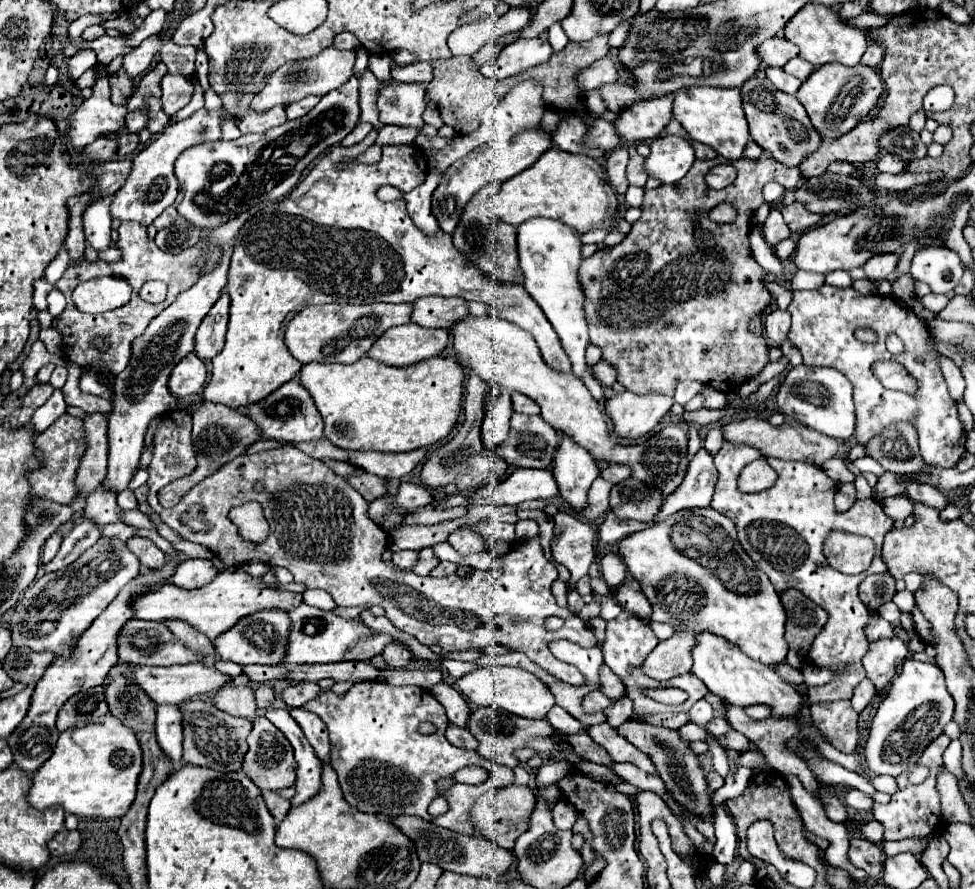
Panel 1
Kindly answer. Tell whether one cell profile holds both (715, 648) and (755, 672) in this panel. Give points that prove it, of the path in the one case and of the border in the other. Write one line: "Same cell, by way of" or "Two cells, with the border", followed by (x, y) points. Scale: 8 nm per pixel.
Same cell, by way of (719, 669)

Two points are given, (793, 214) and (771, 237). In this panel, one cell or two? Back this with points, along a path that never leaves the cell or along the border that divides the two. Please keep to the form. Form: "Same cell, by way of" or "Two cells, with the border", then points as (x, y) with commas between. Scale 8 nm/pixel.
Two cells, with the border (771, 208), (776, 208), (778, 209), (778, 211), (782, 212), (784, 221), (786, 222), (786, 225), (788, 225), (788, 227), (790, 228), (792, 234)

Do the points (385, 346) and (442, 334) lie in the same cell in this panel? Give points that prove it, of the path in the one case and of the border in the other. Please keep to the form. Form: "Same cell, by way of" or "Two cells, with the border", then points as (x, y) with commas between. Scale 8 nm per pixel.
Same cell, by way of (413, 351), (436, 343)

